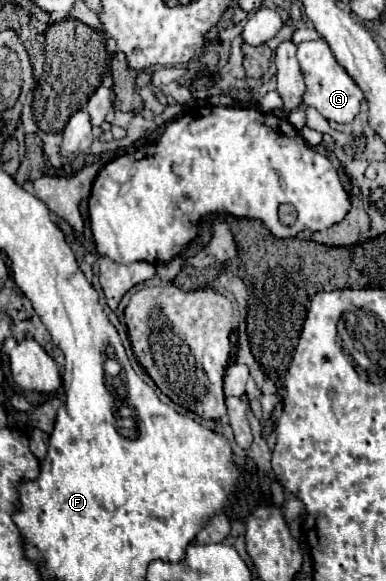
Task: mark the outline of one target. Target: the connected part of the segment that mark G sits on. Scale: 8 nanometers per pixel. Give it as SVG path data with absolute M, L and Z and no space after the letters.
M308 40L302 42L298 46L298 62L302 68L302 76L304 76L304 84L306 84L306 92L302 96L302 102L296 110L292 110L288 114L288 122L300 130L304 126L304 114L306 108L316 108L328 122L336 122L336 124L350 124L358 110L360 104L364 100L362 90L352 82L352 78L346 74L346 70L336 62L336 58L332 56L328 44L324 40Z

